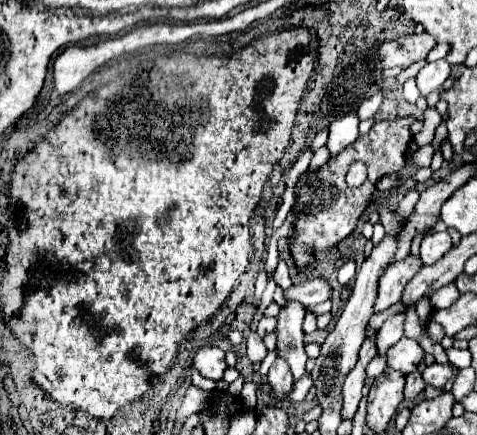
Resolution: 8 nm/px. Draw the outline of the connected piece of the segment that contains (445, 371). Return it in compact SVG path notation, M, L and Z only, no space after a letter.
M434 362L432 366L426 366L422 372L426 384L434 386L434 388L444 388L444 384L454 376L454 366L452 364L438 364Z

